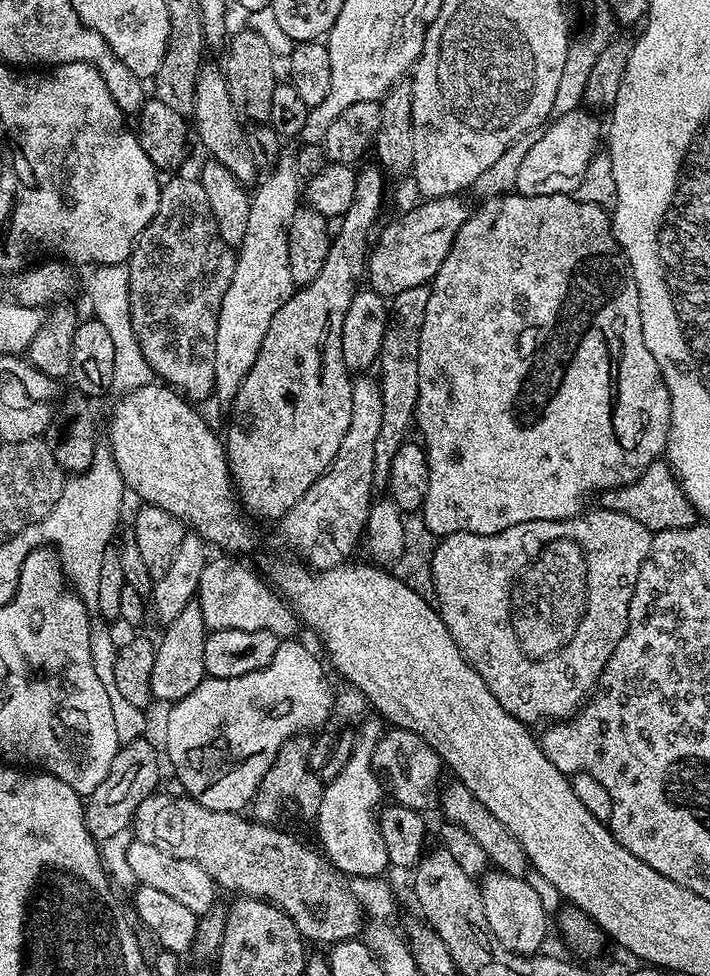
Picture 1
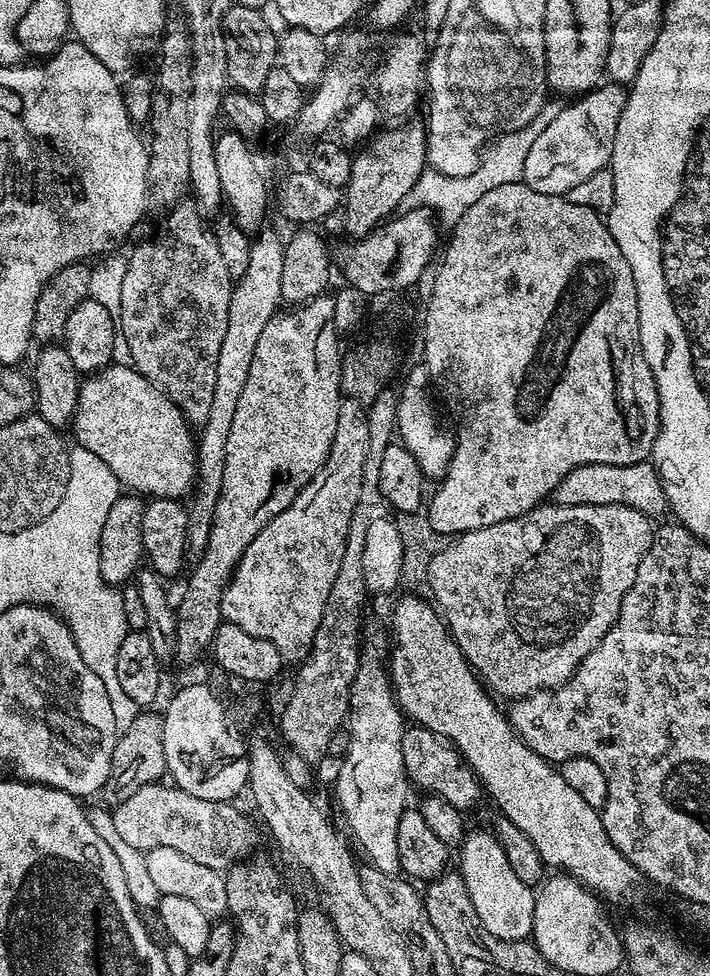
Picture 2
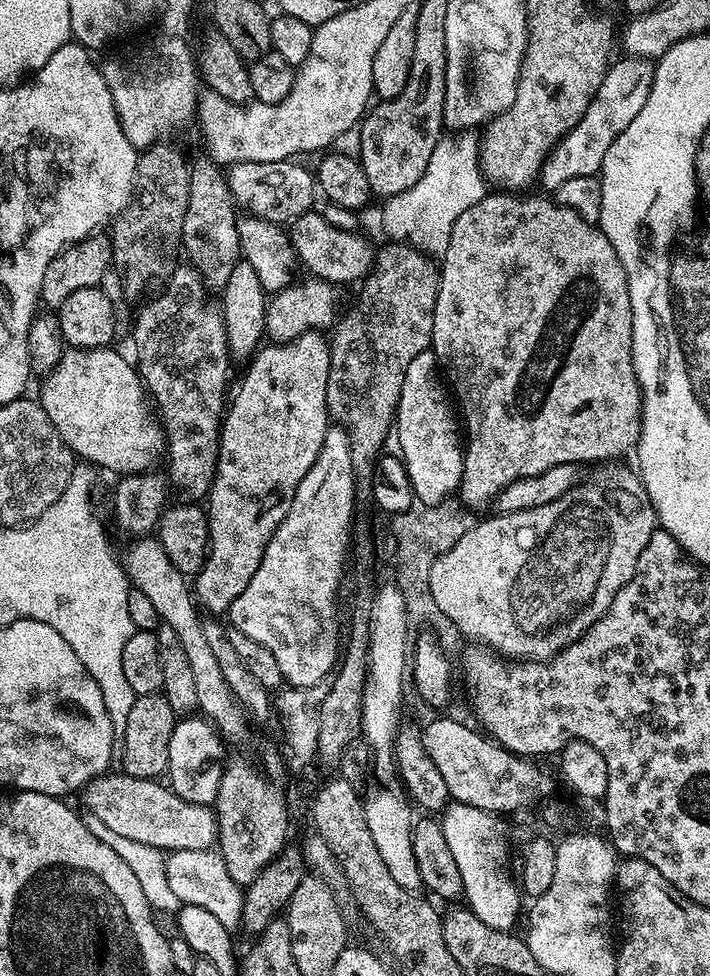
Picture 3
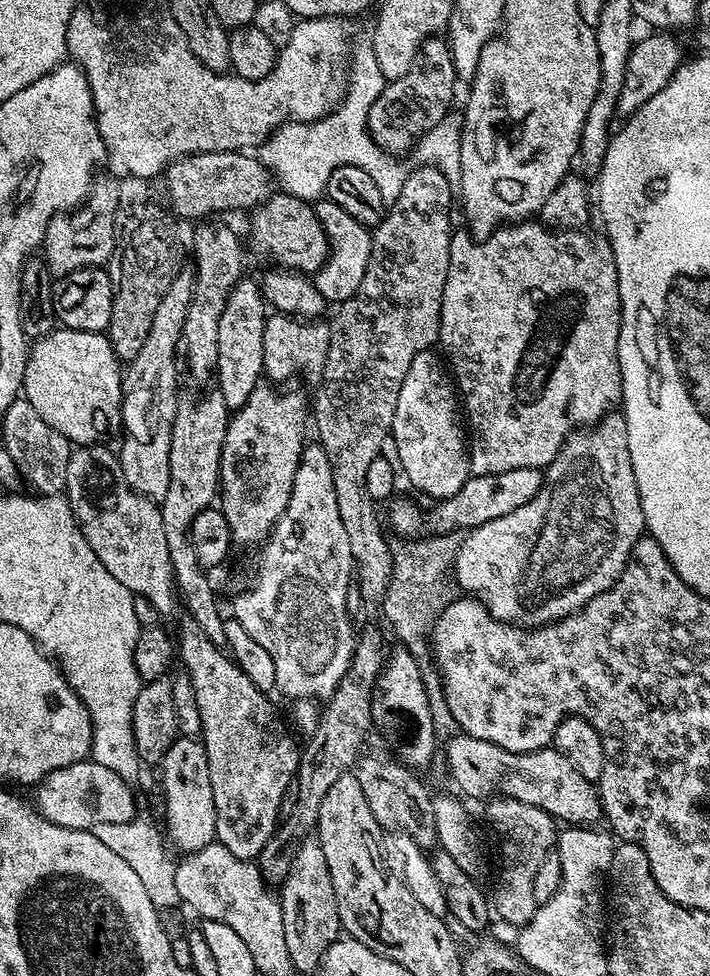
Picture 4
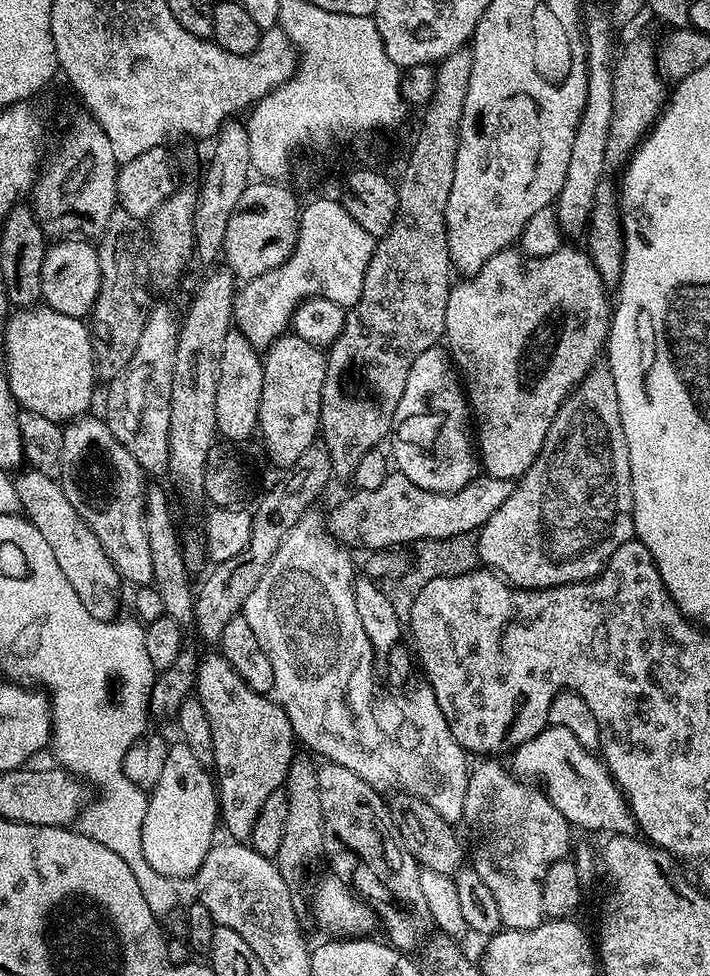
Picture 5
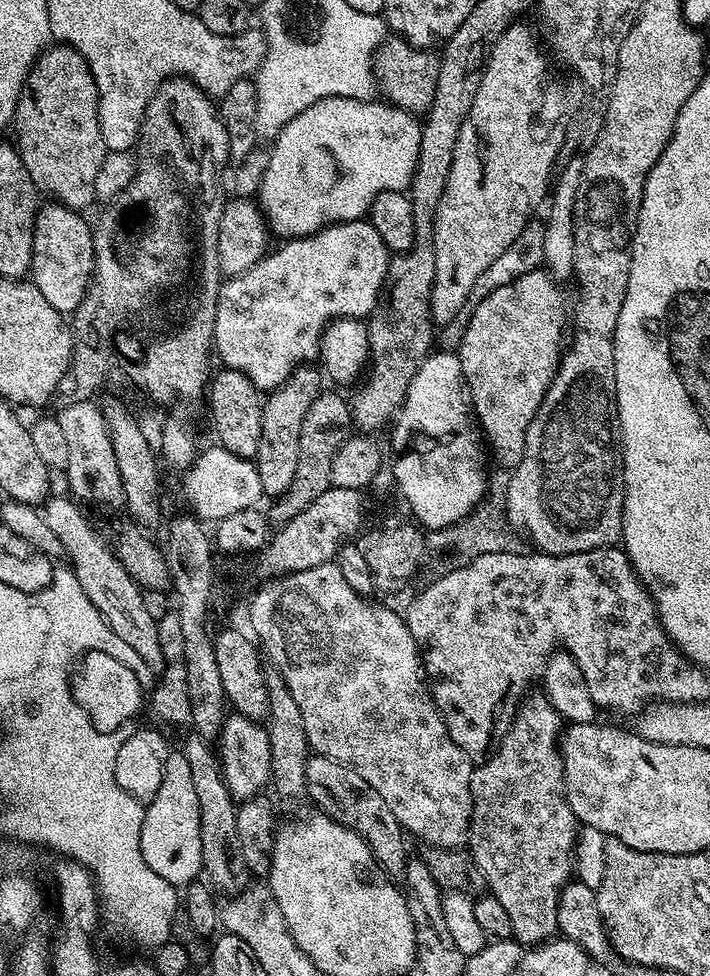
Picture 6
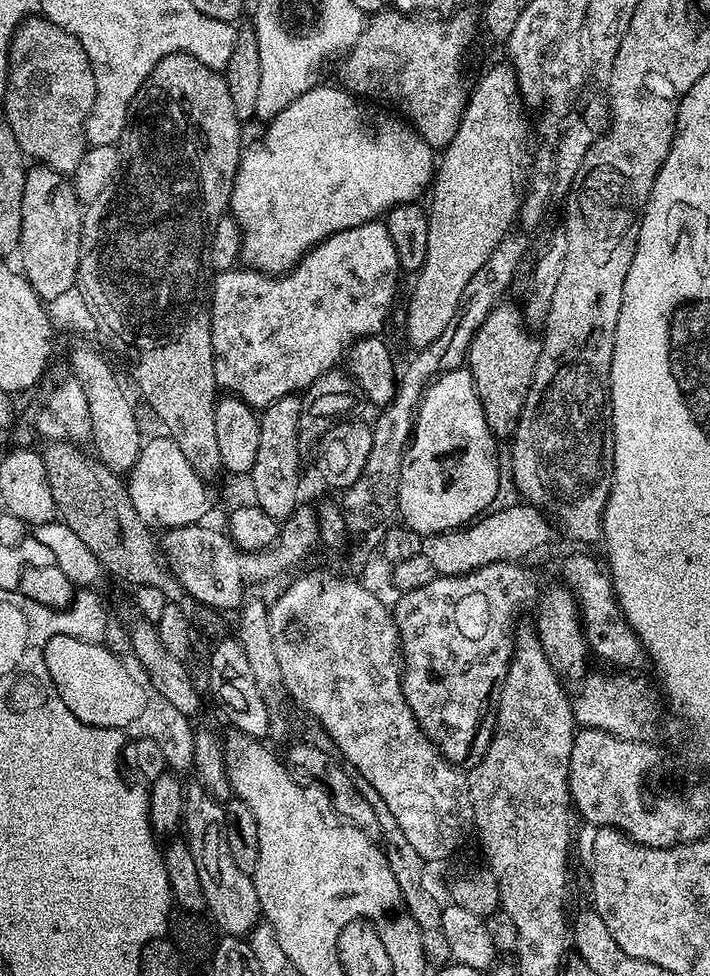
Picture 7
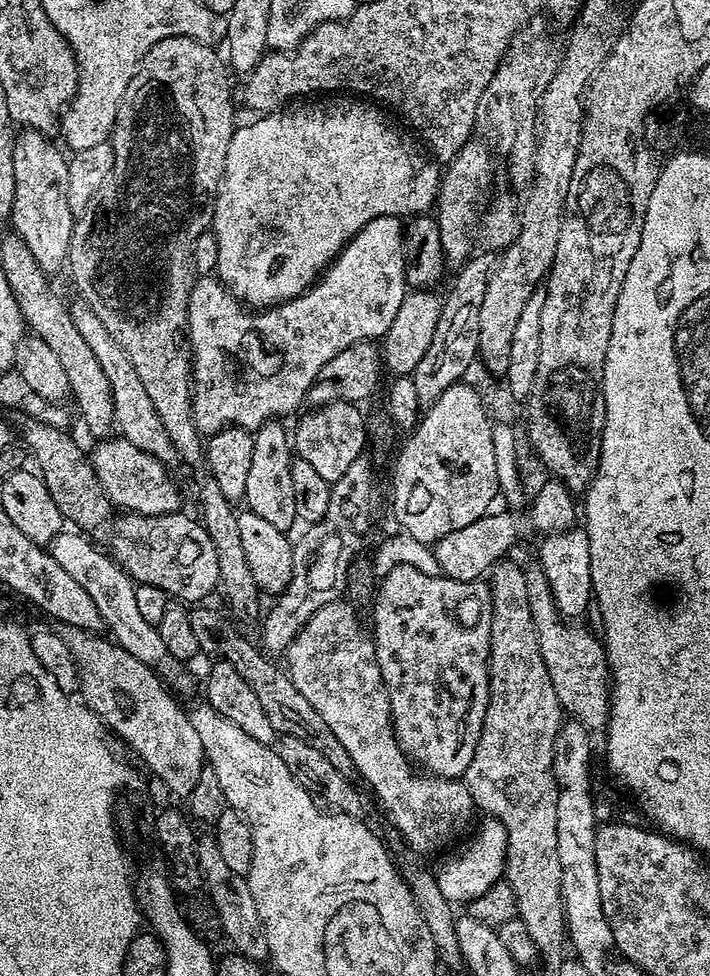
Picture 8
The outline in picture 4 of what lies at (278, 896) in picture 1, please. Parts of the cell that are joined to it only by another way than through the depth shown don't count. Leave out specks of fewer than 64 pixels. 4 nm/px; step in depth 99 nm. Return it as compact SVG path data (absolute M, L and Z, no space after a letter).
M79 760L64 766L62 770L54 770L35 785L34 807L50 822L67 828L93 830L103 824L128 824L138 816L132 787L129 781L123 780L114 774L114 770L102 766L97 760Z

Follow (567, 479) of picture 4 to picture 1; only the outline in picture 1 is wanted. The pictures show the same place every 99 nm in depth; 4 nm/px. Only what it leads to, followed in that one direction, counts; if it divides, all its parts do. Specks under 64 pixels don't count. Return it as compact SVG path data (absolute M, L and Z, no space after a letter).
M600 508L595 511L585 511L581 515L573 516L570 520L522 522L498 534L486 534L485 536L469 532L450 534L443 537L434 550L432 559L434 604L446 630L450 630L450 638L454 638L466 662L480 675L482 682L486 682L490 694L498 698L498 702L511 716L529 726L535 726L539 720L559 722L575 716L584 701L592 695L596 683L600 681L600 675L606 662L610 662L610 654L614 654L614 646L618 646L622 634L626 634L630 598L634 594L634 586L638 582L642 562L646 562L650 554L654 533L646 526L642 526L642 522L634 522L634 518L626 518L626 514L612 512L609 508Z

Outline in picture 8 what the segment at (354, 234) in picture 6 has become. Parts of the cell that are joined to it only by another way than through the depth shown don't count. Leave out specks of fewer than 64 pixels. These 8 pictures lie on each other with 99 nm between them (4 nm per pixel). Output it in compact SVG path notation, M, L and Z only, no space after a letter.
M379 216L370 222L366 222L366 226L362 226L362 230L358 230L358 234L344 245L344 249L339 252L336 259L324 269L322 275L307 292L303 292L301 296L295 296L292 300L286 300L284 303L277 304L270 308L249 310L247 307L242 306L241 301L237 300L236 297L232 295L232 291L224 287L215 275L209 274L209 276L202 277L201 280L199 277L188 291L188 326L186 329L186 335L190 345L190 355L192 357L196 427L204 434L213 434L229 426L255 430L261 428L263 424L275 421L277 418L284 418L280 416L286 415L287 412L294 411L300 403L302 405L305 403L312 383L316 380L319 371L322 370L322 366L324 366L330 358L334 358L336 354L340 354L342 350L345 350L345 348L352 343L375 341L377 338L383 338L387 334L392 321L397 317L398 308L402 306L405 295L404 230L401 217L399 216Z

